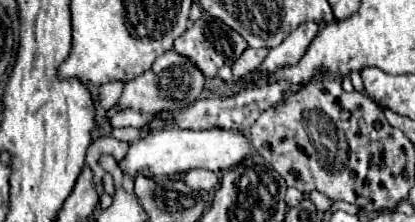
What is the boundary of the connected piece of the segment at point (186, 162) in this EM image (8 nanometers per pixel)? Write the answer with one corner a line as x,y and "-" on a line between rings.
163,128
155,134
149,132
145,138
141,138
137,144
129,144
127,154
123,160
119,160
119,168
123,174
135,176
175,176
181,172
189,172
193,168
203,170
229,170
235,164
239,164
243,158
247,158
251,152
249,140
241,132
211,128
211,130
183,130
183,128

